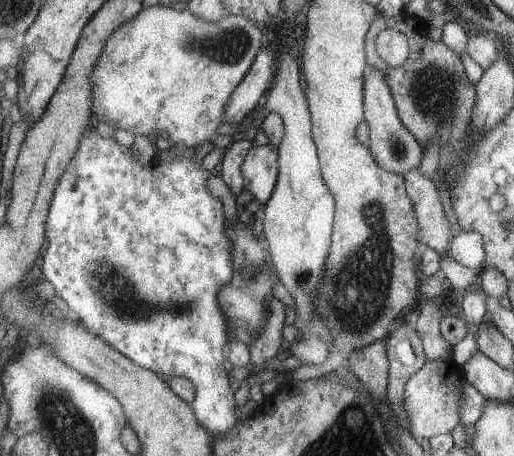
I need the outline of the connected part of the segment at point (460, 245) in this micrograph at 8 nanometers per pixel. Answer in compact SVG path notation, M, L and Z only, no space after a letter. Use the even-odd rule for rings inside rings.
M472 231L459 234L452 239L451 253L462 265L474 270L486 264L486 246L483 234Z

